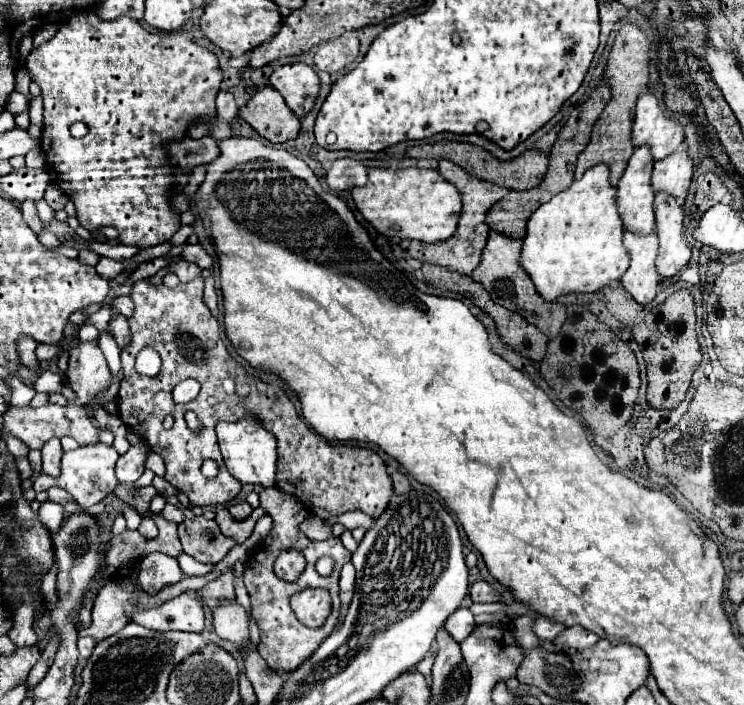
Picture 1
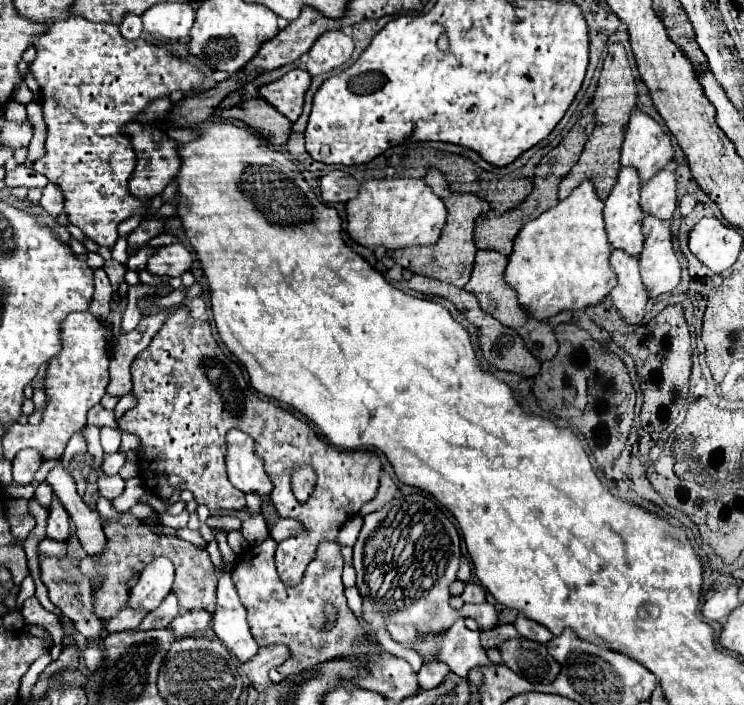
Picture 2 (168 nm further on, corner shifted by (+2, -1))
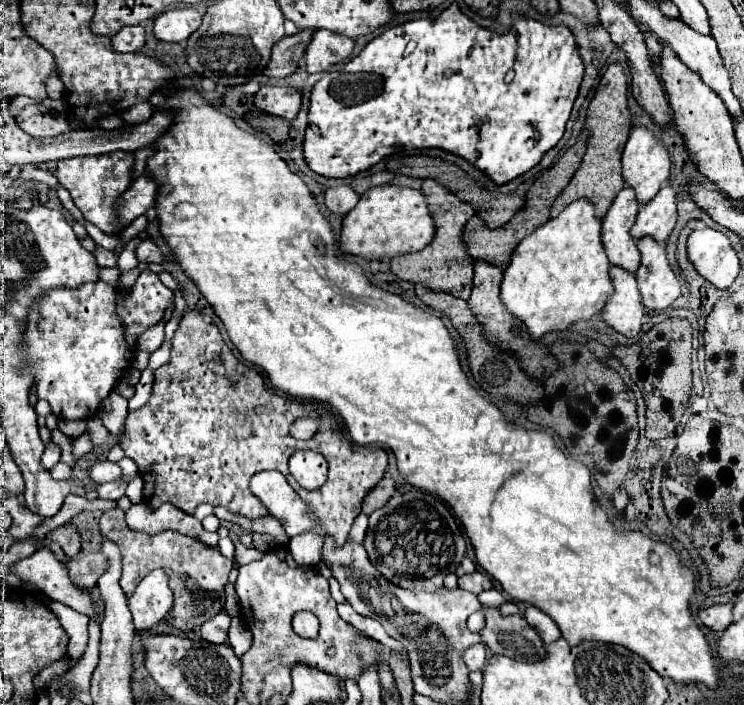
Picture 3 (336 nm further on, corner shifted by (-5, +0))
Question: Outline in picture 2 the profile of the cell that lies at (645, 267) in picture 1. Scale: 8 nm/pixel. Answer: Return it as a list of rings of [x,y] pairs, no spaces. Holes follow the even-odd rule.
[[[612,250],[610,268],[618,278],[618,284],[610,292],[610,300],[626,324],[640,324],[644,318],[644,306],[648,302],[648,292],[640,280],[640,264],[636,256]]]

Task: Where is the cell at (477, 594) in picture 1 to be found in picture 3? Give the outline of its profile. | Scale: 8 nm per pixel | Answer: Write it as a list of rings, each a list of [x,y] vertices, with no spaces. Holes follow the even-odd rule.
[[[477,571],[477,573],[473,573],[473,575],[463,575],[463,577],[459,577],[459,587],[471,591],[473,595],[479,595],[481,591],[491,589],[493,583],[491,583],[491,577],[489,577],[489,575]]]

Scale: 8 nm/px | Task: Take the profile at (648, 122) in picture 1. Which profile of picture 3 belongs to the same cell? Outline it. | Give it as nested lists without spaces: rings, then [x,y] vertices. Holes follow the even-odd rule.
[[[641,123],[633,127],[633,131],[631,131],[629,139],[627,139],[621,163],[623,163],[623,179],[625,179],[625,183],[629,187],[635,189],[639,203],[647,203],[649,199],[653,199],[653,195],[669,179],[669,169],[671,169],[669,149],[667,149],[667,145],[651,129],[647,129]]]

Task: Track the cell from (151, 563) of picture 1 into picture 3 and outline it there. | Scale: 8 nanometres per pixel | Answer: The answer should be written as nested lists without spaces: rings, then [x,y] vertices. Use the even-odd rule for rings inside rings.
[[[155,569],[143,577],[129,597],[129,609],[133,613],[133,625],[137,631],[149,629],[159,623],[173,607],[173,591],[169,589],[169,575],[163,569]]]

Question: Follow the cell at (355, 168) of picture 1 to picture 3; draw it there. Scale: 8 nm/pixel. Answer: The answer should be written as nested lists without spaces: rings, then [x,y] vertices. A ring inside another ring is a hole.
[[[337,185],[337,187],[329,187],[325,191],[327,209],[333,213],[339,213],[339,215],[349,213],[357,205],[359,199],[361,199],[361,195],[355,193],[349,185]]]

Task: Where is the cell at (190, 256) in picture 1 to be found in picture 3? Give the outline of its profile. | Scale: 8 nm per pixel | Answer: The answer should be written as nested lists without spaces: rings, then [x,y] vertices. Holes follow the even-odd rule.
[[[151,239],[141,241],[141,243],[137,245],[135,253],[137,253],[137,259],[143,261],[143,263],[163,263],[163,261],[165,261],[161,249],[159,249]]]

